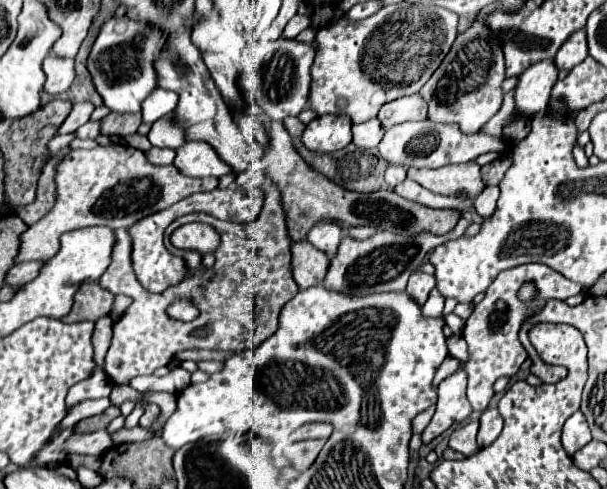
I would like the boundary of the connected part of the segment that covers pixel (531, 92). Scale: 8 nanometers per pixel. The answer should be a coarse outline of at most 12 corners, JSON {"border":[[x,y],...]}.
{"border":[[554,60],[522,72],[516,108],[526,116],[544,114],[558,80]]}

